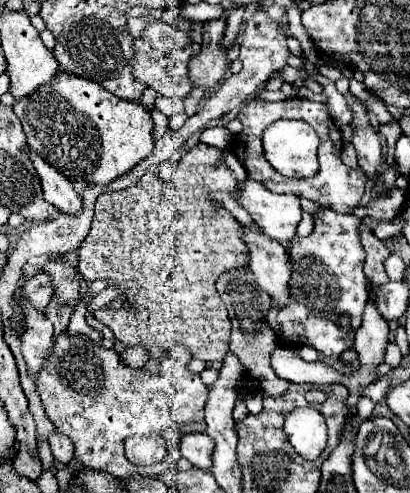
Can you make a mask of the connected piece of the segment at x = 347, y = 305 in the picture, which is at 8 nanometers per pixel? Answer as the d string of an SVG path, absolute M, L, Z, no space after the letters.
M324 210L322 216L314 216L314 232L308 238L298 238L288 246L292 258L292 306L284 310L268 312L268 324L276 330L278 342L284 346L310 344L328 358L340 358L346 348L354 346L354 334L342 332L336 324L336 316L348 314L352 328L362 322L364 302L368 300L366 276L362 264L366 258L360 242L362 218L354 214L336 214Z

